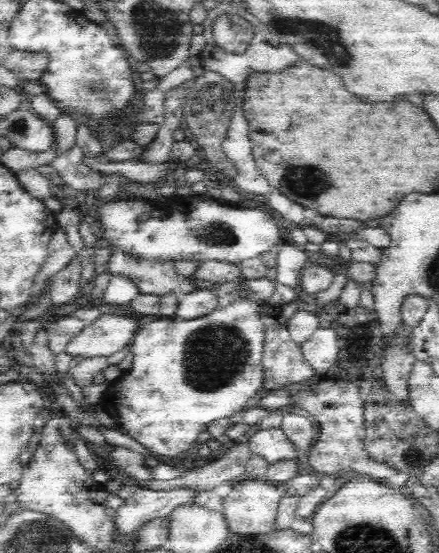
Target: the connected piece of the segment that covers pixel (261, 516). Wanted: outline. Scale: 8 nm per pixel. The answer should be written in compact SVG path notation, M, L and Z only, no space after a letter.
M259 479L237 481L235 489L223 499L223 511L225 511L229 533L237 537L257 537L257 535L273 533L281 499L283 499L283 493L279 485L273 485L269 481L259 481Z

